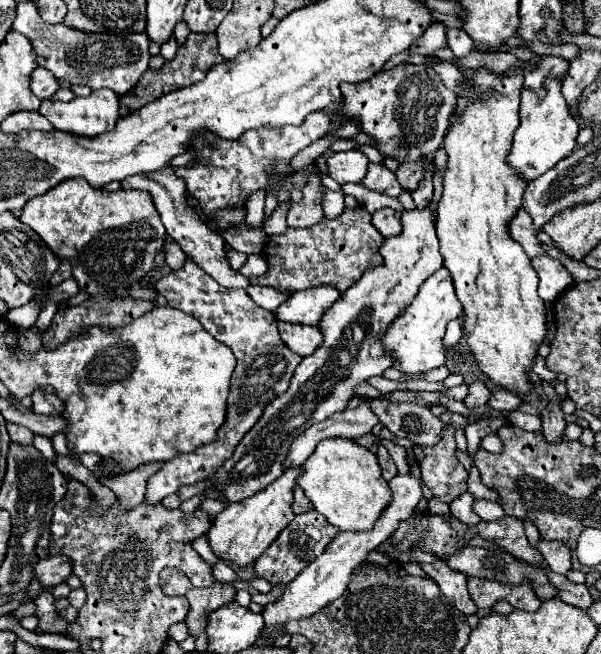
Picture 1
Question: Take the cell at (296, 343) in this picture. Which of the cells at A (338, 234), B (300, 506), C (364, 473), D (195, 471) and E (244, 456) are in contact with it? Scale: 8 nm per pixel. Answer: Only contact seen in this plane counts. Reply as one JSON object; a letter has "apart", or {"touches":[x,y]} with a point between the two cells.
{"A":"apart","B":"apart","C":"apart","D":{"touches":[285,343]},"E":{"touches":[319,344]}}

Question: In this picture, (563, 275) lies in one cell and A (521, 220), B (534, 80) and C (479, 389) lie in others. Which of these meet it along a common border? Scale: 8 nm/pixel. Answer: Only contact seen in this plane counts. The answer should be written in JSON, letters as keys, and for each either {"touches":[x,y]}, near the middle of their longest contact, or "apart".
{"A":{"touches":[539,256]},"B":"apart","C":"apart"}

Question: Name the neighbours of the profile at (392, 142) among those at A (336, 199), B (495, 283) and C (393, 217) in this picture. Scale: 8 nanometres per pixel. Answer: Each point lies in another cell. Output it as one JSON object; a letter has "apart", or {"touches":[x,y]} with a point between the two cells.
{"A":"apart","B":{"touches":[447,129]},"C":"apart"}

